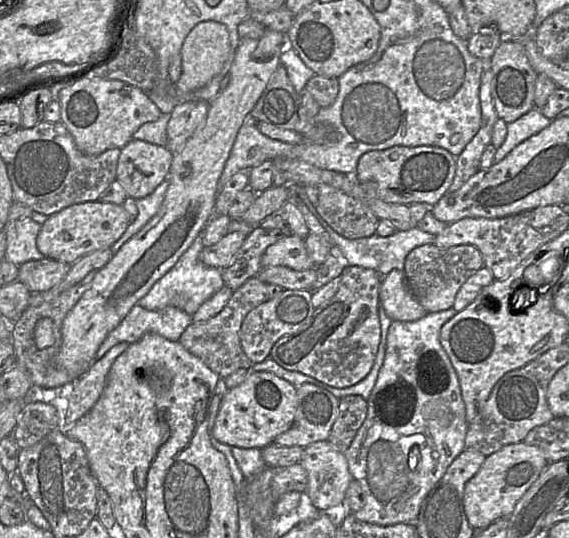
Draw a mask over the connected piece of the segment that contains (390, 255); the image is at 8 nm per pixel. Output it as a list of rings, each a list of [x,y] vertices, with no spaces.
[[[290,184],[292,185],[292,190],[297,195],[298,199],[301,200],[312,213],[312,215],[318,220],[322,227],[328,232],[333,246],[341,253],[343,256],[343,261],[350,266],[358,266],[366,269],[372,269],[378,272],[382,277],[387,275],[390,271],[394,269],[403,270],[405,267],[405,260],[409,253],[425,244],[433,244],[435,236],[441,233],[448,224],[438,220],[431,212],[428,212],[424,218],[422,218],[418,223],[416,228],[410,230],[397,230],[393,235],[388,237],[379,236],[377,233],[370,237],[350,240],[345,238],[336,232],[319,214],[315,207],[309,201],[309,198],[304,190],[305,186],[300,184]]]

